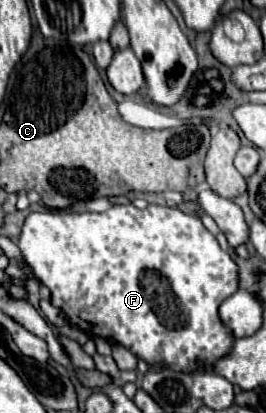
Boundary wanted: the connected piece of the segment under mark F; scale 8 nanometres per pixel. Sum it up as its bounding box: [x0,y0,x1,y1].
[17,204,237,370]

